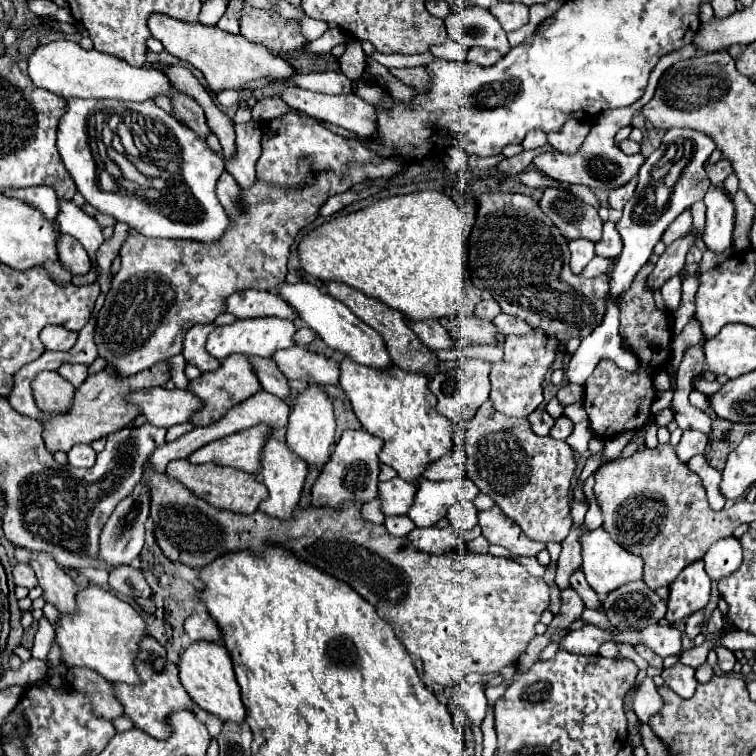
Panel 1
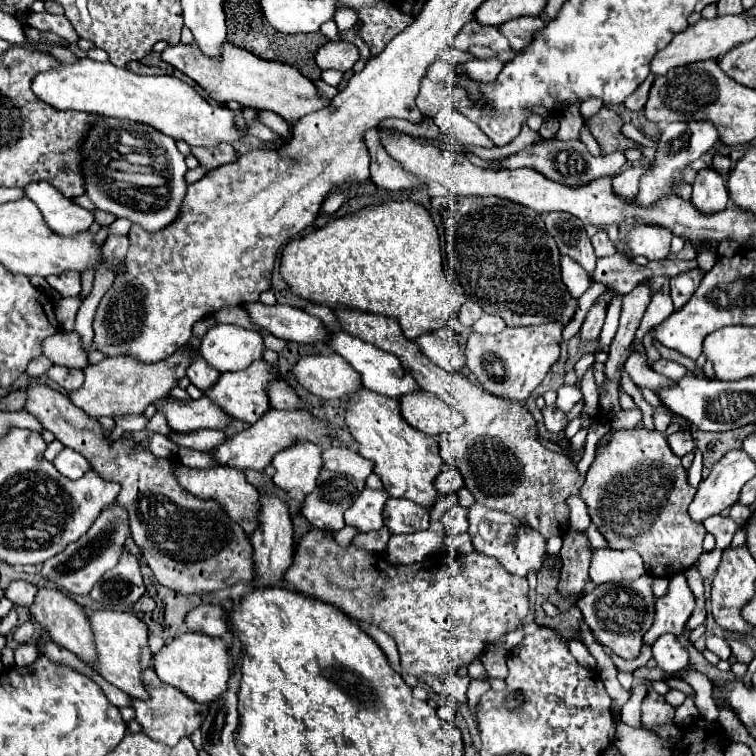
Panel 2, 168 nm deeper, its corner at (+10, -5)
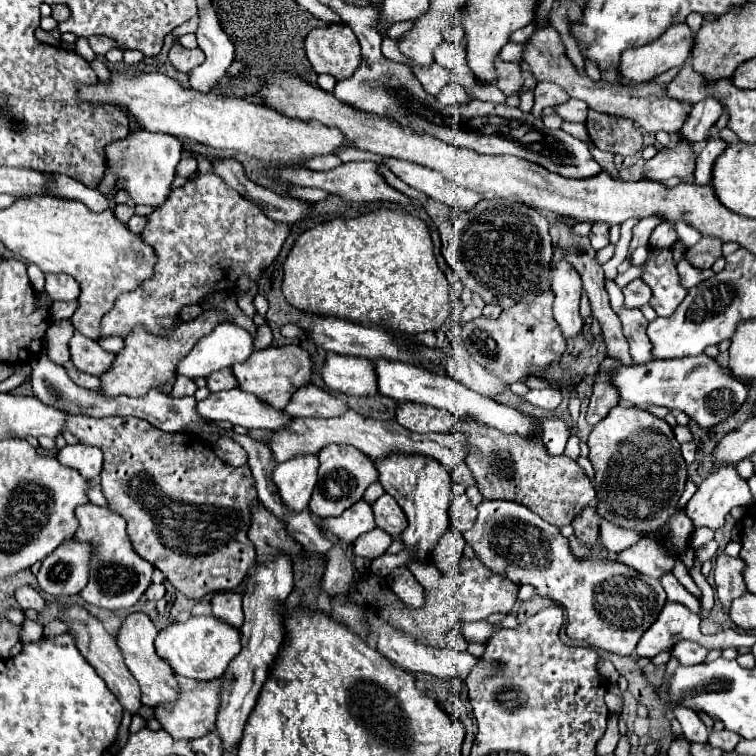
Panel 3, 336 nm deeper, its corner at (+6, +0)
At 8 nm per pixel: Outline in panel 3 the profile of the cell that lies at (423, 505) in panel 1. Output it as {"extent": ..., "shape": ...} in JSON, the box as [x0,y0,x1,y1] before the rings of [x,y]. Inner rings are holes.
{"extent":[372,494,408,538],"shape":[[[382,494],[374,502],[372,508],[374,508],[374,516],[376,516],[376,526],[382,528],[384,532],[388,532],[392,538],[398,538],[406,530],[408,518],[406,518],[404,510],[400,508],[400,504],[390,494]]]}

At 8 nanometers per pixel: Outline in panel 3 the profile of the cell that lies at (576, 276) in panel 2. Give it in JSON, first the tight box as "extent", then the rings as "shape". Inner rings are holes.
{"extent":[552,260,584,340],"shape":[[[566,260],[556,262],[552,272],[552,292],[556,296],[554,316],[558,318],[558,324],[566,340],[576,336],[582,330],[582,318],[580,318],[582,290],[584,290],[584,284],[578,270]]]}

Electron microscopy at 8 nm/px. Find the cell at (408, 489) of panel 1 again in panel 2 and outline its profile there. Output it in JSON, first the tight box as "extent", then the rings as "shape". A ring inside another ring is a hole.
{"extent":[344,489,388,533],"shape":[[[364,489],[358,499],[352,503],[350,509],[344,513],[346,525],[354,527],[360,533],[376,531],[384,525],[382,521],[382,507],[386,503],[388,495],[386,491],[374,491],[374,489]]]}

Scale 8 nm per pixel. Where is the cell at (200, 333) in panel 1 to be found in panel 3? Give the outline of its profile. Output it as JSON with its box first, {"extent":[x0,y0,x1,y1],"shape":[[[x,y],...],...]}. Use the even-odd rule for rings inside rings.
{"extent":[206,368,236,392],"shape":[[[226,368],[226,370],[218,370],[218,372],[212,372],[210,376],[206,376],[206,382],[208,382],[208,390],[210,390],[210,392],[232,390],[232,388],[236,386],[234,374],[232,374],[230,368]]]}

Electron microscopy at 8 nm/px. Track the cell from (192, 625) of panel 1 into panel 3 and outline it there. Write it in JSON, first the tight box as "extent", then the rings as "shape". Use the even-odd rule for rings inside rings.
{"extent":[212,592,244,628],"shape":[[[218,592],[212,600],[212,616],[230,624],[232,628],[240,628],[244,614],[242,614],[242,594],[236,592]]]}

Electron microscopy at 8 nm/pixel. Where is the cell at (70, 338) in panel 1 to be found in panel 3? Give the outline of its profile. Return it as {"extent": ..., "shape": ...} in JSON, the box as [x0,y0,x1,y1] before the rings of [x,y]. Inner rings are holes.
{"extent":[70,330,114,374],"shape":[[[74,330],[74,336],[70,340],[70,354],[72,354],[72,364],[88,374],[102,374],[110,368],[114,362],[114,354],[106,354],[100,344],[92,338],[86,338],[78,330]]]}

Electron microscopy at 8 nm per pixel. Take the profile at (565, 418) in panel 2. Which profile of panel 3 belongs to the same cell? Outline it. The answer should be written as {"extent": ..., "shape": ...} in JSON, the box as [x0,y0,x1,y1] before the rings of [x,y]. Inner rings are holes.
{"extent":[524,388,562,410],"shape":[[[548,388],[548,390],[530,390],[528,394],[524,394],[524,398],[534,404],[540,406],[544,410],[556,410],[562,402],[562,392],[560,388]]]}

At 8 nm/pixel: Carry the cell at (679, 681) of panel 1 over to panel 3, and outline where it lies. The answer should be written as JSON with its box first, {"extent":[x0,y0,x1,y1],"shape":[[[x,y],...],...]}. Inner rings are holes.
{"extent":[674,704,708,742],"shape":[[[674,704],[674,716],[678,718],[686,740],[708,742],[708,728],[698,716],[694,716],[694,710],[686,708],[684,704]]]}

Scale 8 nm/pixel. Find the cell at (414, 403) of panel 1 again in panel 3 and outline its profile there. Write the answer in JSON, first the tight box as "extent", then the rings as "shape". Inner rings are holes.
{"extent":[376,454,450,560],"shape":[[[390,454],[376,462],[380,472],[378,482],[382,488],[396,498],[408,516],[408,528],[402,534],[406,548],[418,550],[418,560],[428,560],[438,538],[450,528],[448,504],[450,504],[450,474],[438,460],[422,454]]]}

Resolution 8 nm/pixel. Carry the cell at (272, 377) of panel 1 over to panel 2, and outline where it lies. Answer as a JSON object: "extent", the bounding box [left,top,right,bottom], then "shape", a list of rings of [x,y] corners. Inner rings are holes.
{"extent":[270,381,304,409],"shape":[[[274,381],[270,385],[270,403],[274,409],[304,409],[304,401],[286,381]]]}

